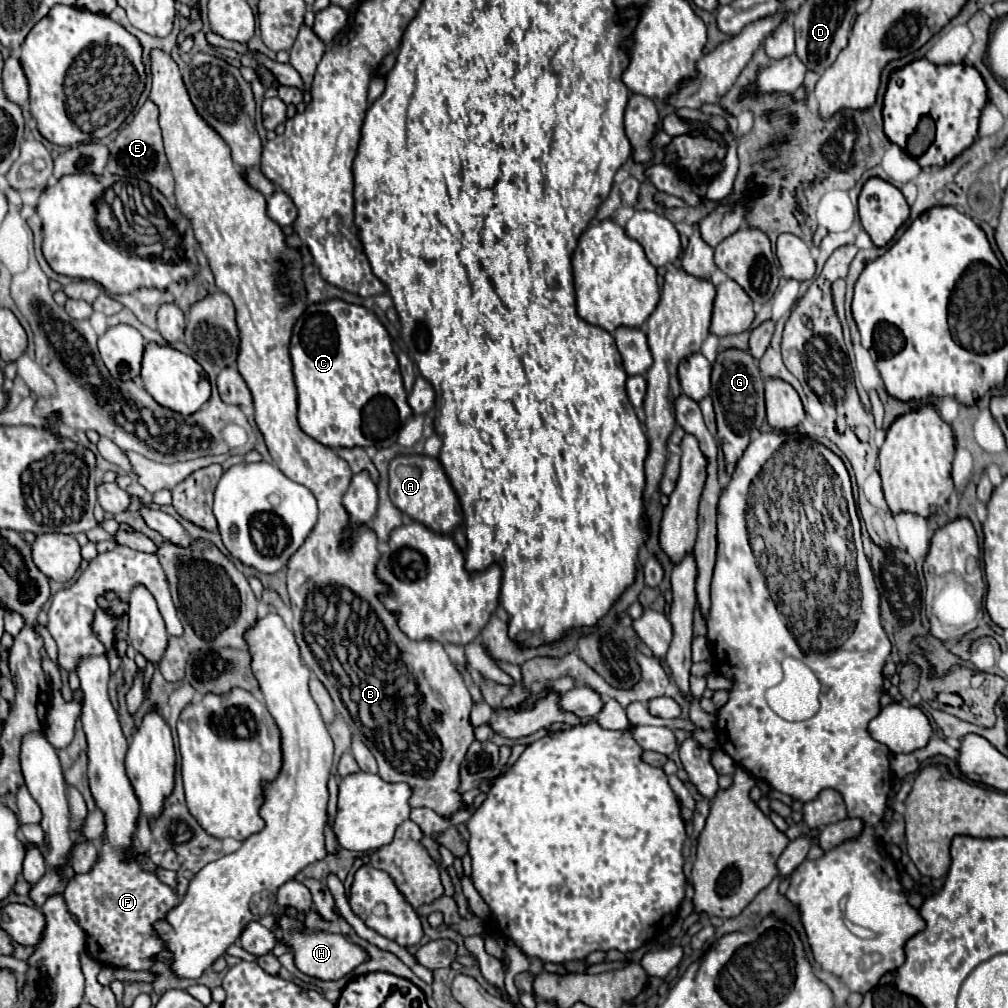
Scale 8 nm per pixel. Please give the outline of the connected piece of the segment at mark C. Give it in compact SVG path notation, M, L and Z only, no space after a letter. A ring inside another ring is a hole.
M332 299L312 303L292 329L290 357L298 387L298 423L306 435L328 447L388 447L394 433L412 415L398 369L398 359L392 353L392 343L386 327L378 317L362 305Z

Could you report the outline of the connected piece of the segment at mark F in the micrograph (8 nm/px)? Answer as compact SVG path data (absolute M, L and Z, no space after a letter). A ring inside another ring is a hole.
M104 655L100 657L86 657L78 665L78 677L84 691L84 703L82 703L82 727L88 739L88 783L92 797L96 801L96 807L104 813L104 835L102 835L102 847L98 853L96 865L82 875L74 875L70 883L64 889L64 899L68 905L68 911L76 917L78 925L86 933L86 951L88 955L98 961L100 965L120 967L120 969L132 969L132 971L146 971L154 965L154 957L164 951L164 941L154 931L154 923L164 919L170 909L174 909L180 899L174 889L164 885L156 877L156 865L152 859L144 853L134 855L132 853L132 837L138 831L138 817L140 817L140 803L136 801L136 793L132 789L132 783L124 771L124 755L128 751L126 737L122 733L116 709L112 707L106 691L106 683L110 679L110 667L108 659Z

